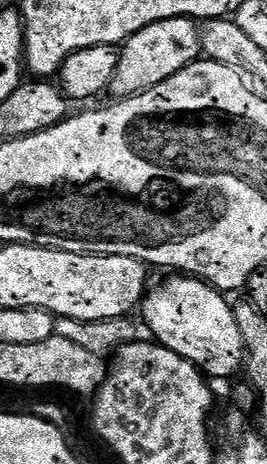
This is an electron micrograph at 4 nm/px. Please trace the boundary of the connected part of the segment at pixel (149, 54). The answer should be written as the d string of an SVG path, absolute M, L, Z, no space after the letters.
M194 19L158 21L131 35L119 48L118 54L120 61L110 91L116 94L113 96L117 100L129 99L131 95L154 89L154 85L162 85L162 81L174 77L174 73L197 62L202 55L202 31Z

